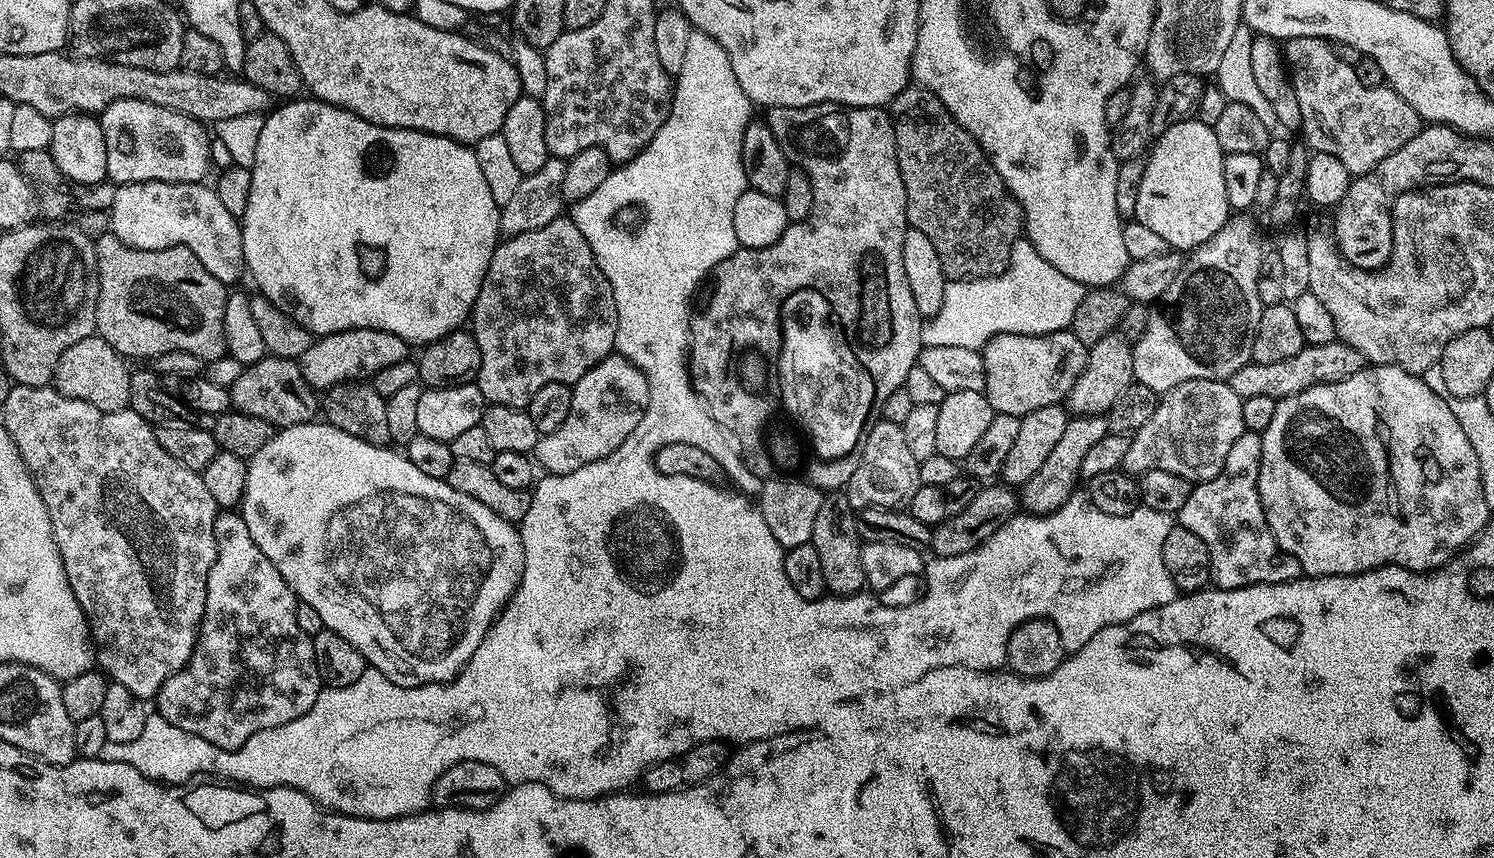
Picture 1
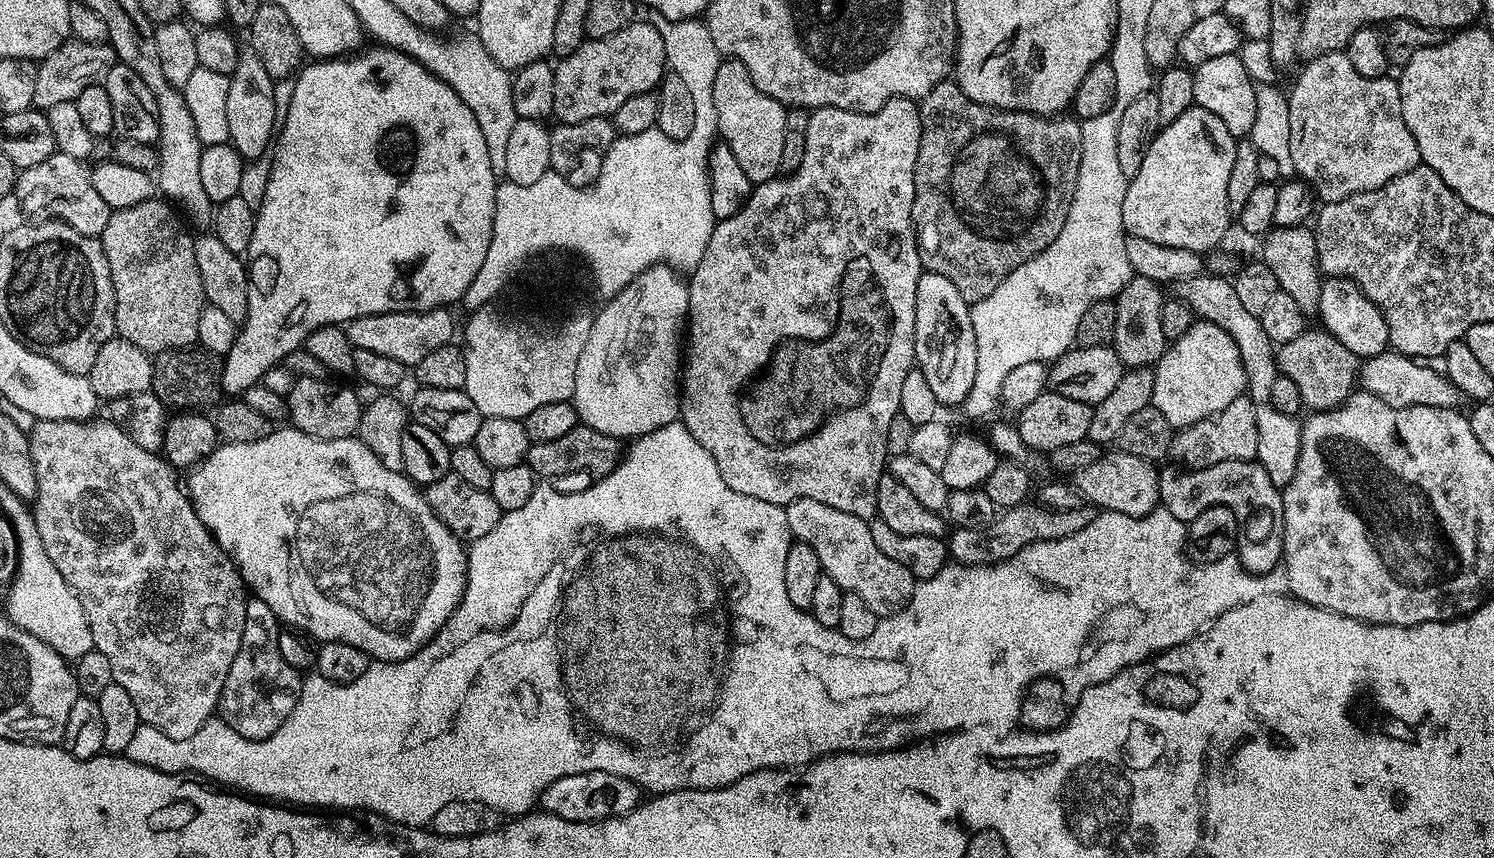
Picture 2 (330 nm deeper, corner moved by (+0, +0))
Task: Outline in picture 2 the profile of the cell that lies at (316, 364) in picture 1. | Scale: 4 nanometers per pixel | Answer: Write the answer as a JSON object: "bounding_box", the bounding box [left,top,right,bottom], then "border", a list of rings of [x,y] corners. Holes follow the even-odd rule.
{"bounding_box":[346,307,458,366],"border":[[[447,307],[431,308],[425,312],[383,312],[349,320],[346,325],[348,340],[356,350],[370,350],[373,354],[383,354],[385,358],[395,358],[406,366],[415,366],[438,346],[453,343],[458,332],[458,324],[452,321]]]}

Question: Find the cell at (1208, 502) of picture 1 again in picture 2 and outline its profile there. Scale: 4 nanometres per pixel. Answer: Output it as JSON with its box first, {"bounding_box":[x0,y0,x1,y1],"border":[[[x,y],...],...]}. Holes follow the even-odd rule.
{"bounding_box":[1159,460,1284,578],"border":[[[1259,460],[1218,462],[1214,466],[1206,466],[1197,472],[1185,470],[1179,466],[1167,467],[1159,469],[1160,504],[1166,510],[1170,510],[1170,514],[1174,514],[1174,518],[1187,522],[1198,518],[1198,514],[1202,514],[1202,510],[1206,510],[1210,506],[1215,504],[1226,506],[1230,510],[1234,510],[1234,518],[1238,518],[1240,533],[1236,543],[1236,552],[1240,557],[1240,565],[1247,572],[1261,578],[1267,577],[1267,572],[1272,572],[1275,568],[1277,571],[1281,567],[1284,554],[1284,498],[1281,489],[1276,488],[1274,482],[1270,482],[1270,474],[1266,474],[1266,470],[1260,465]]]}

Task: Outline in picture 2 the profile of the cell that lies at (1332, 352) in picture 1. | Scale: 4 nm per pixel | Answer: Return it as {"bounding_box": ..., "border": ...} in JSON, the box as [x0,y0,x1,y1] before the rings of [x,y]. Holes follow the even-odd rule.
{"bounding_box":[1358,350,1461,408],"border":[[[1395,350],[1367,357],[1361,363],[1358,384],[1365,392],[1377,396],[1386,406],[1409,408],[1410,406],[1434,406],[1435,408],[1456,408],[1461,403],[1460,391],[1452,385],[1443,371],[1431,368],[1431,363],[1421,362],[1411,356],[1404,356]]]}

